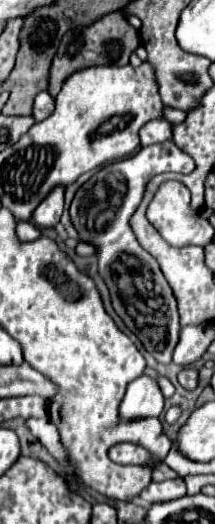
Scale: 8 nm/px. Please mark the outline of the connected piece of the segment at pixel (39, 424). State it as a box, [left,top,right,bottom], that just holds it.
[25,417,73,475]

